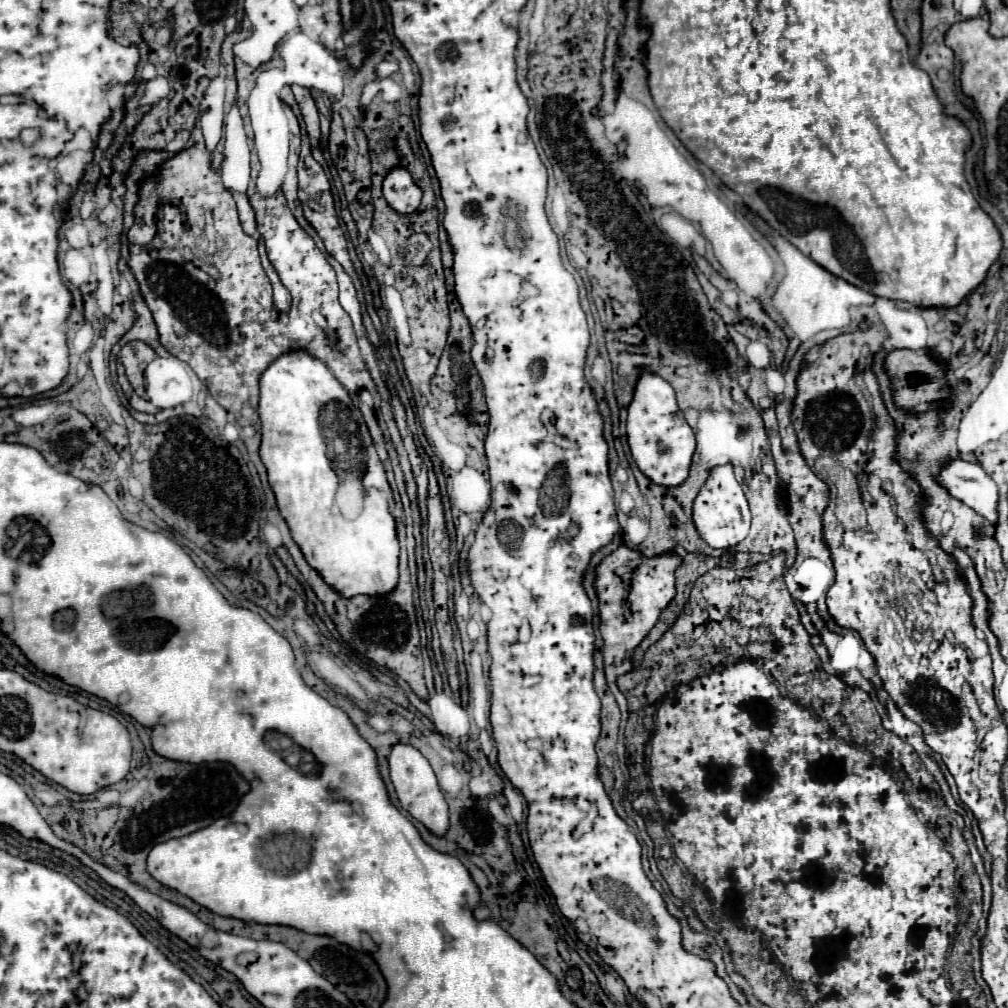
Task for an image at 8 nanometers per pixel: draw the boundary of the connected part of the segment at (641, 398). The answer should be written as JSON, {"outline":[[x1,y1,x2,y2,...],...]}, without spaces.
{"outline":[[643,370,637,378,633,400,627,406,627,440,639,470,655,484,679,486,687,478,695,436,677,406,673,386,659,374]]}

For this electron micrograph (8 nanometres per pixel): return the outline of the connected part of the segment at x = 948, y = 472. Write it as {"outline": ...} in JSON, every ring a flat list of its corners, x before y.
{"outline":[[949,460,935,476,953,498,965,502,989,522,997,520,997,486,975,462]]}

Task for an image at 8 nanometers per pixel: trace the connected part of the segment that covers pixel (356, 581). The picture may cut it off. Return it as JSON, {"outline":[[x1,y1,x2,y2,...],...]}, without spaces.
{"outline":[[289,352,279,356,277,362,261,374,259,418,263,434,261,460,269,474,269,486,289,526,291,538,301,548,309,566,345,598,393,592,399,578,399,540,395,518,389,512,393,492,367,432,367,424,349,392,333,378,331,370,309,352]]}

